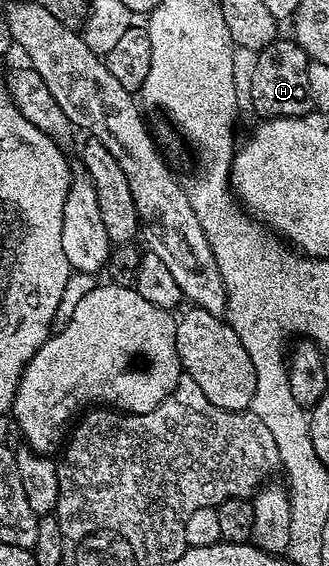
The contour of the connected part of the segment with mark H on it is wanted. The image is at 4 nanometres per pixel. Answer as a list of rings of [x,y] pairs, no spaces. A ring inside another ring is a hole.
[[[278,38],[266,48],[256,53],[253,73],[249,76],[249,100],[258,112],[258,117],[304,116],[311,108],[307,70],[310,66],[309,55],[296,40]]]

